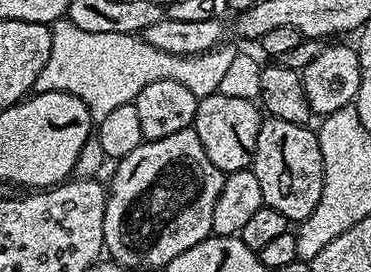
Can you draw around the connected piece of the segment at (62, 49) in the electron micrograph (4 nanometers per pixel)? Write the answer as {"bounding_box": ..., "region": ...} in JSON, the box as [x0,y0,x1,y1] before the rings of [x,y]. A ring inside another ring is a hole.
{"bounding_box":[34,18,238,122],"region":[[[65,18],[54,21],[50,33],[52,50],[48,54],[48,62],[44,62],[44,70],[40,70],[40,78],[36,78],[34,88],[40,92],[67,92],[80,98],[88,106],[91,121],[94,122],[116,110],[116,106],[132,104],[148,82],[180,82],[200,98],[210,96],[223,87],[222,83],[233,70],[234,59],[238,56],[229,42],[198,56],[166,54],[142,39],[141,35],[91,34]]]}

